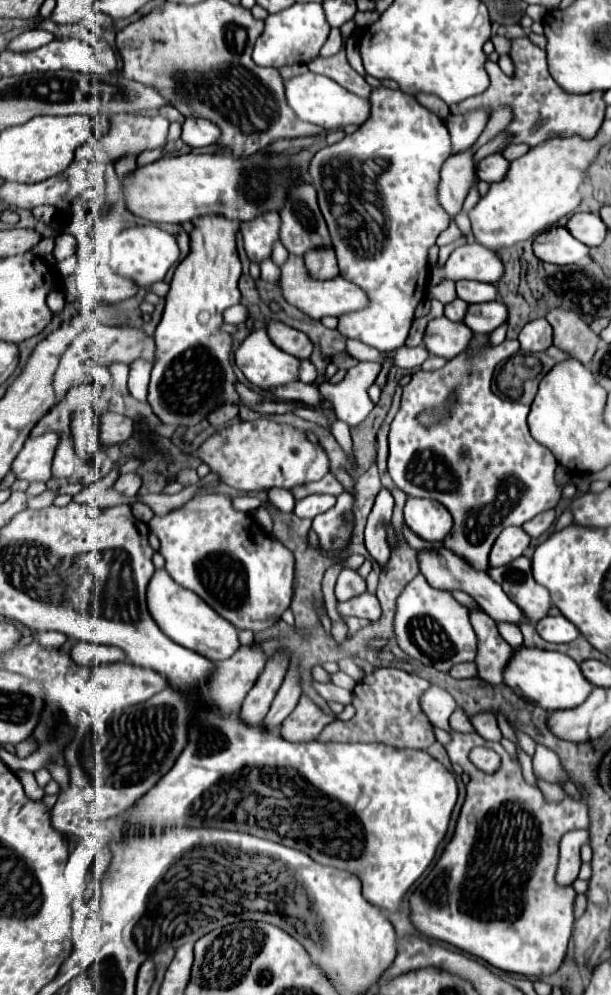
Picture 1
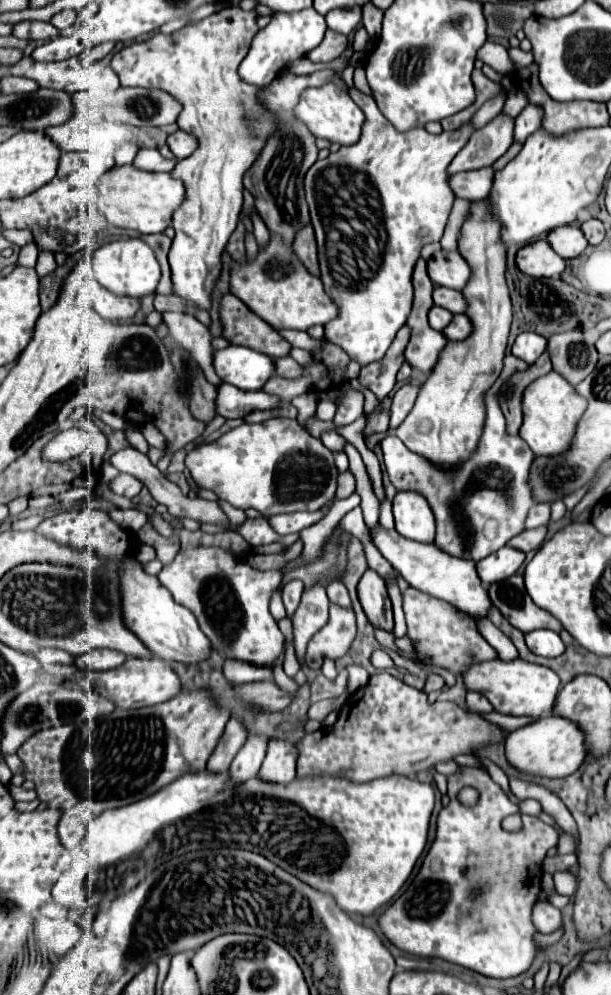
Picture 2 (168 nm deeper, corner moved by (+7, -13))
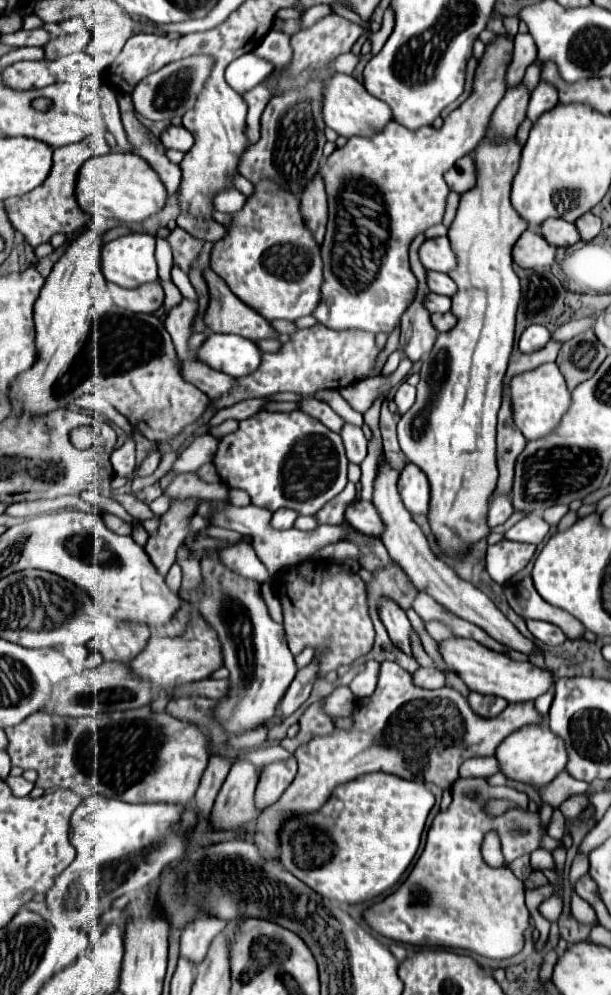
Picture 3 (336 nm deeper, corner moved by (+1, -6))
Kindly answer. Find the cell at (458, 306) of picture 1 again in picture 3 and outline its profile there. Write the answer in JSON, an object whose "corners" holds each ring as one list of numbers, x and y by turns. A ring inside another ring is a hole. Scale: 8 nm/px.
{"corners":[[430,293,428,297,426,297,426,309,430,311,430,313,448,313,450,309,452,309,452,301,448,299,448,297,444,297,444,295,434,295,434,293]]}

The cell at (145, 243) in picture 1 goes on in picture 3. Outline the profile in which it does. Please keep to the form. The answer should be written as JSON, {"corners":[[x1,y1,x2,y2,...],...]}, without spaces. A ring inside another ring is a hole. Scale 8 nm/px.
{"corners":[[128,233,102,247,102,271,106,281,120,287,136,287,156,281,158,265,154,257,156,237,148,233]]}

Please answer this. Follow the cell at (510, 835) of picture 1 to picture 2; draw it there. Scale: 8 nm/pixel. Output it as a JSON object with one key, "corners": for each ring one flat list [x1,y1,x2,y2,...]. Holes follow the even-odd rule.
{"corners":[[462,768,458,774,448,776,448,796,450,804,438,814,436,838,428,854,424,856,418,874,414,876,406,892,378,918,378,926,396,948,408,954,422,958,442,958,490,978,518,976,530,968,538,952,538,946,532,942,532,934,536,932,536,928,530,920,530,914,540,894,540,864,546,852,556,846,558,832,552,826,544,824,540,818,528,814,522,814,524,828,520,832,504,832,500,826,502,818,506,818,508,814,518,814,520,810,514,802,510,802,510,798,502,792,502,788,490,778,486,770],[464,786,476,786,476,790,480,792,480,800,472,808,464,808,456,800,456,794]]}

